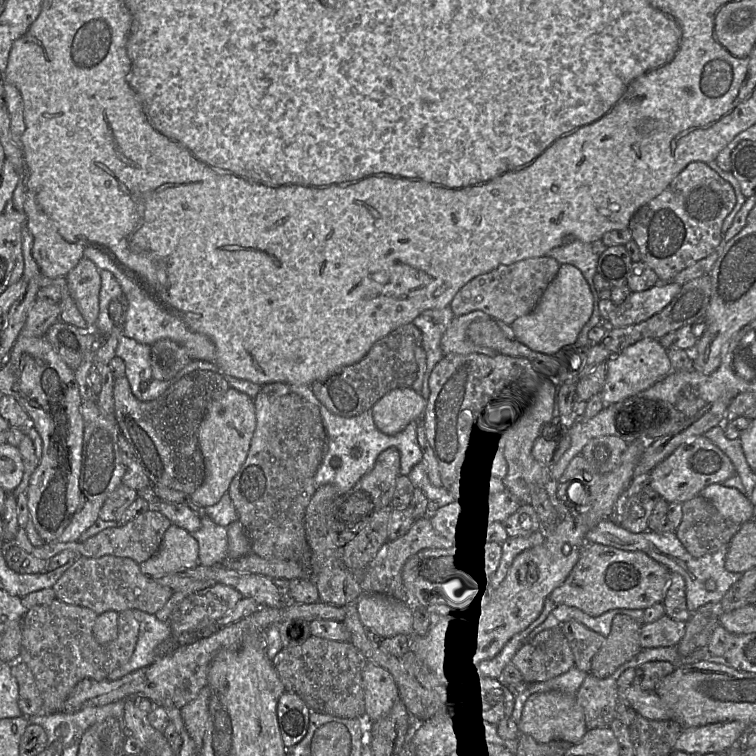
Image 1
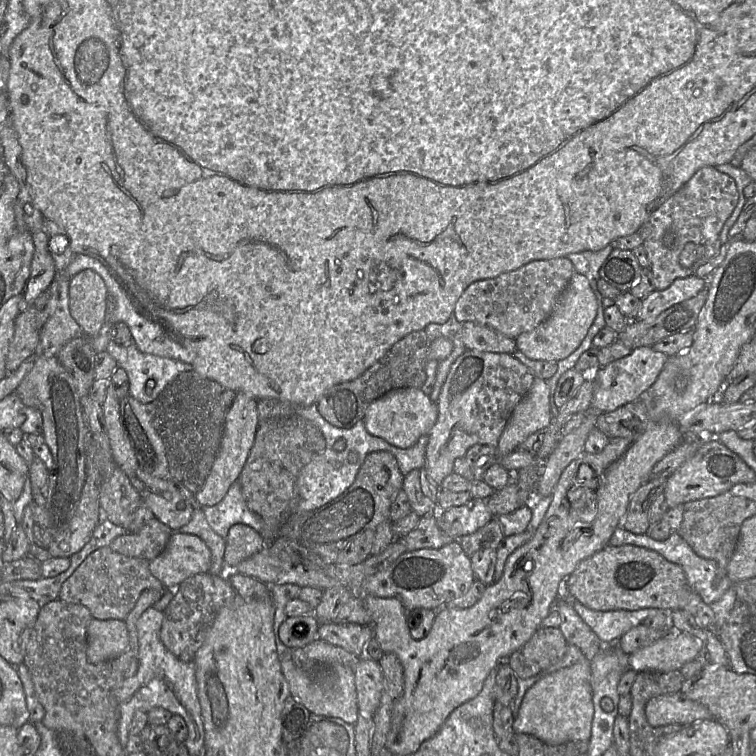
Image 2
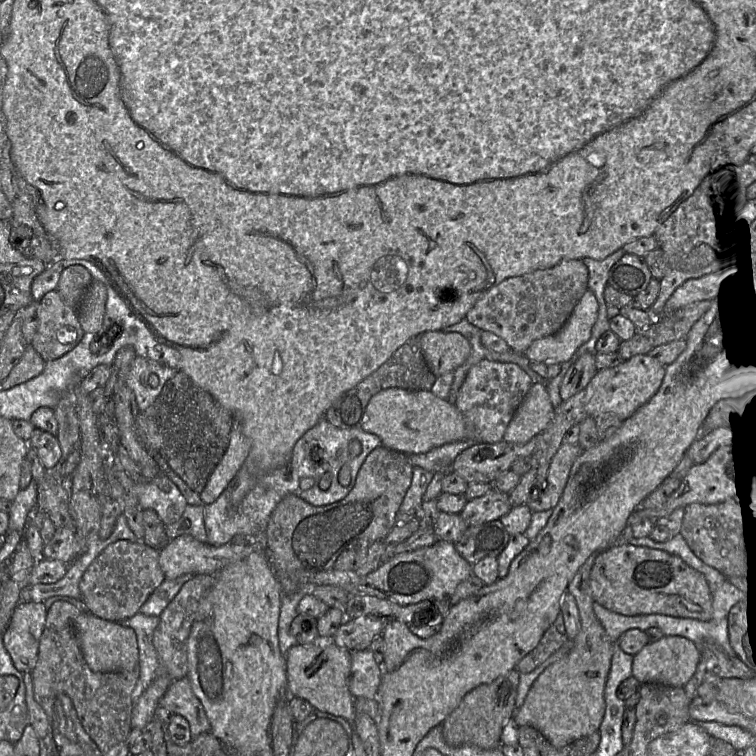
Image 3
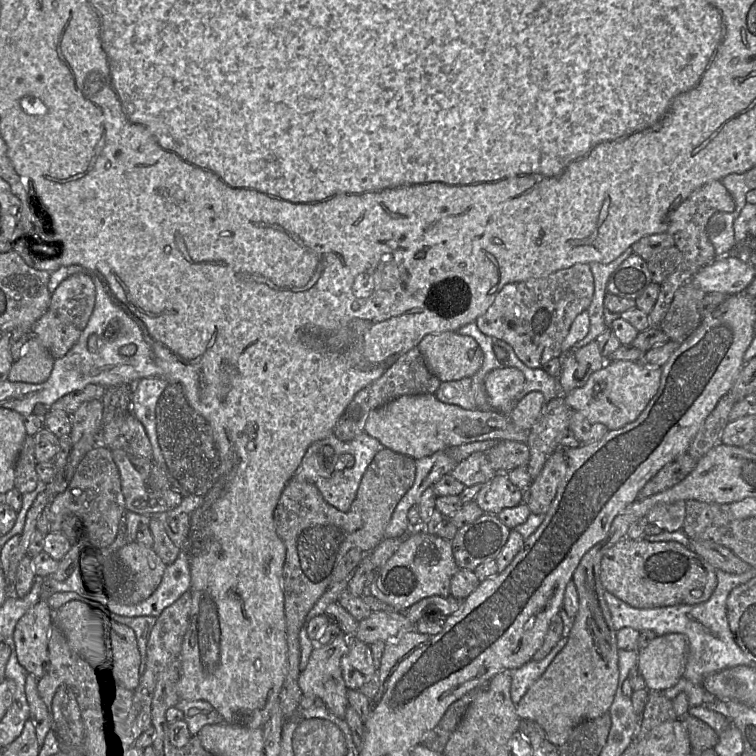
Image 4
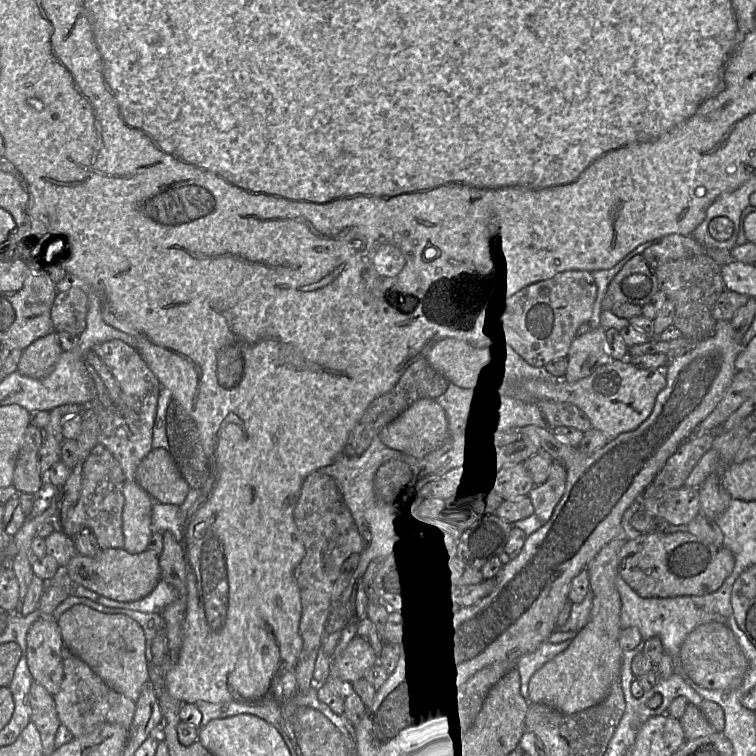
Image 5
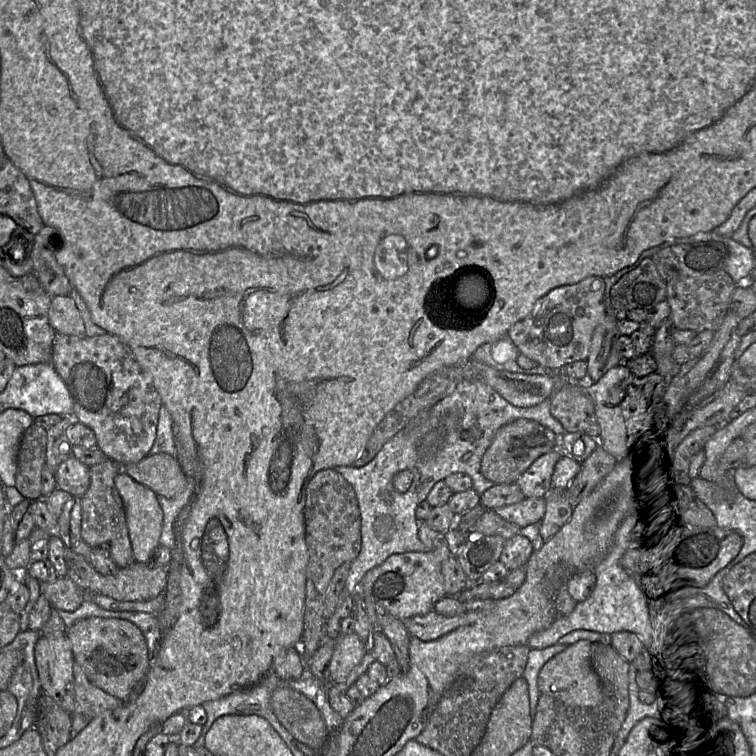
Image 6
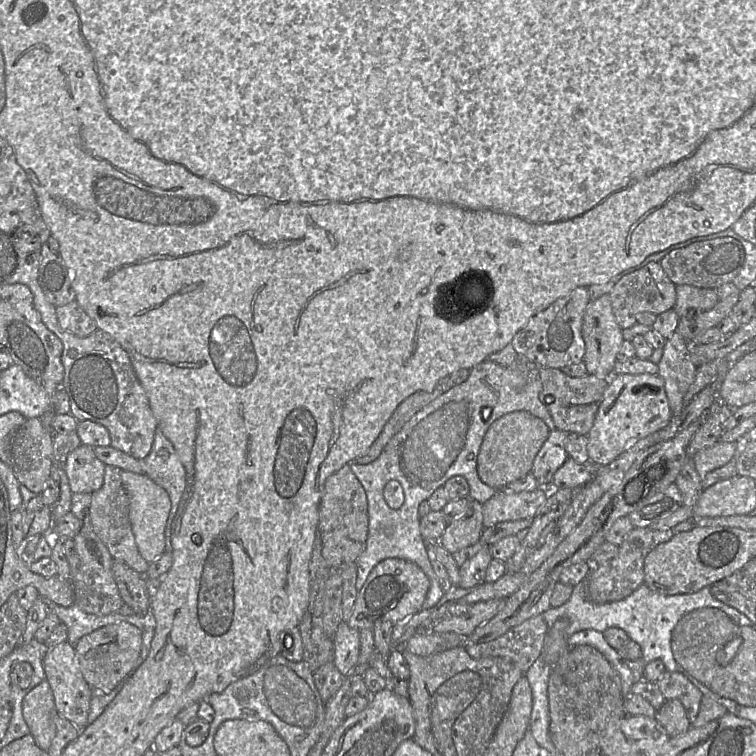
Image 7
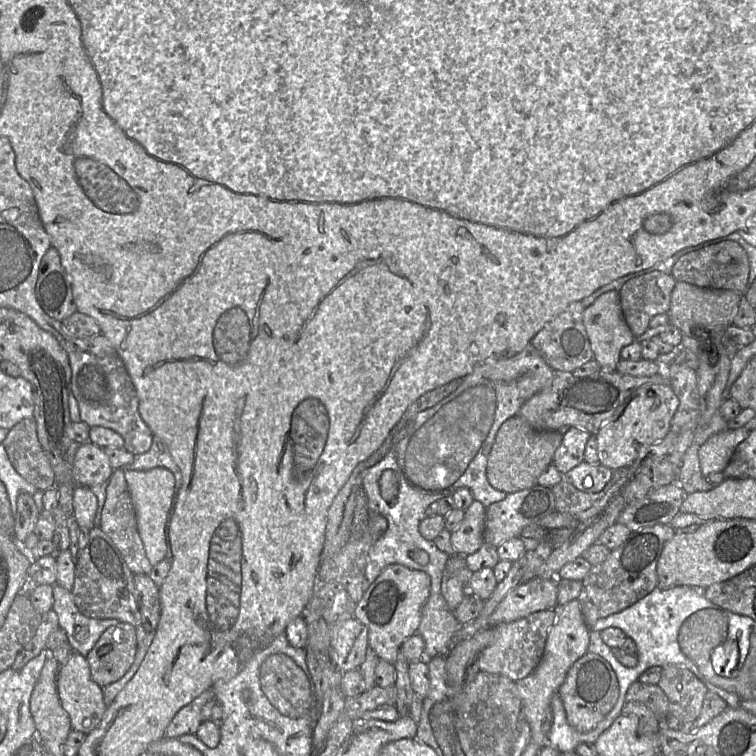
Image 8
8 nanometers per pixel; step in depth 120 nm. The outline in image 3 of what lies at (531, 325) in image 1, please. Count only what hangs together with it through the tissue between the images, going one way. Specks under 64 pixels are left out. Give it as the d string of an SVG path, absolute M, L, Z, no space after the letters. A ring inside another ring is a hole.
M589 289L583 294L564 326L555 334L535 340L524 352L530 362L561 364L591 335L597 320L598 302Z

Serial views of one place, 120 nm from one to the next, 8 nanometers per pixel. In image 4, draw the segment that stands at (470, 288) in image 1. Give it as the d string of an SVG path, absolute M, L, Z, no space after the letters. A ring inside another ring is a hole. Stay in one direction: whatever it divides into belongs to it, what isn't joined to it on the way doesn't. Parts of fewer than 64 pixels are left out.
M577 263L549 276L506 284L490 308L476 319L480 331L507 342L518 358L530 368L562 356L561 345L574 319L588 310L594 294L589 265Z

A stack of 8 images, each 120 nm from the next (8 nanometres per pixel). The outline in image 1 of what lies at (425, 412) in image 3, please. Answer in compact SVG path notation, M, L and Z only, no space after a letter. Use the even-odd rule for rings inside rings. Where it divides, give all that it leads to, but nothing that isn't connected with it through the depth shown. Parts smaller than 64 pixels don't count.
M412 387L396 388L386 393L372 407L376 427L387 435L395 435L411 423L422 419L427 400Z

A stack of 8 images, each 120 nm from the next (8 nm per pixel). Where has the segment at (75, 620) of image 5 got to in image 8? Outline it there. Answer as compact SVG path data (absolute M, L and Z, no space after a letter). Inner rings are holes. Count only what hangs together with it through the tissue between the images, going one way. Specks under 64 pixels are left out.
M119 622L108 627L86 656L92 680L104 688L121 679L134 661L136 648L133 625Z

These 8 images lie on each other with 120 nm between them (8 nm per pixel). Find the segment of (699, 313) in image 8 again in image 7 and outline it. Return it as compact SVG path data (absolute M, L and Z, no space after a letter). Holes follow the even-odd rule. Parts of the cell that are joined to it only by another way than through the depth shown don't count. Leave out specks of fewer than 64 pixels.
M690 285L676 286L674 311L681 318L689 313L711 310L718 302L713 288L698 288Z

